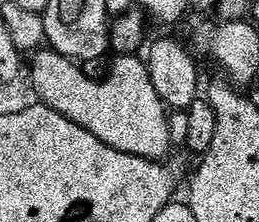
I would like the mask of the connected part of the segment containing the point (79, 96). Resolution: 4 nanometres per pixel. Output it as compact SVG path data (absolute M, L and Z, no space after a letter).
M50 47L33 56L29 74L40 102L93 133L103 144L118 152L162 160L171 151L168 108L157 94L146 62L135 55L118 56L107 77L99 82L89 77L76 60L64 57Z

